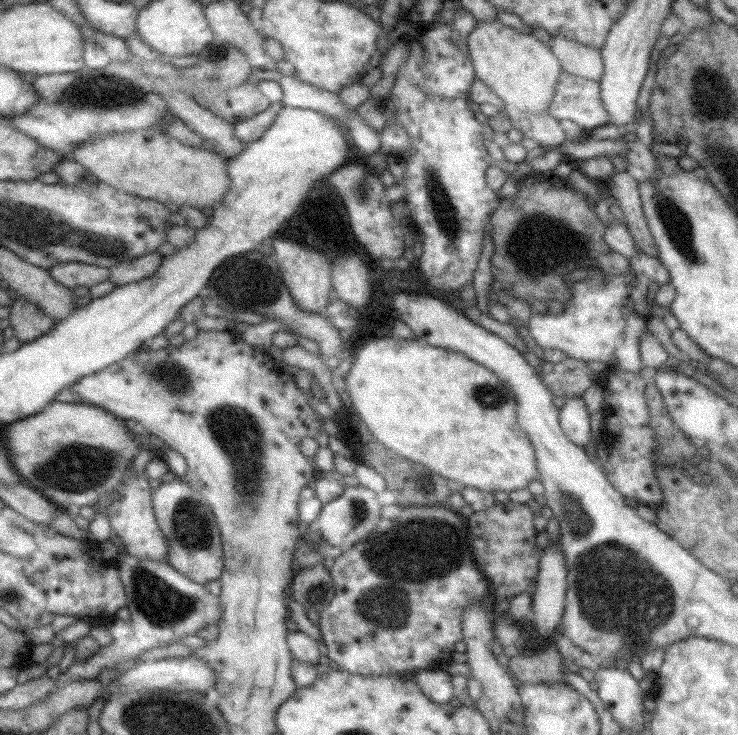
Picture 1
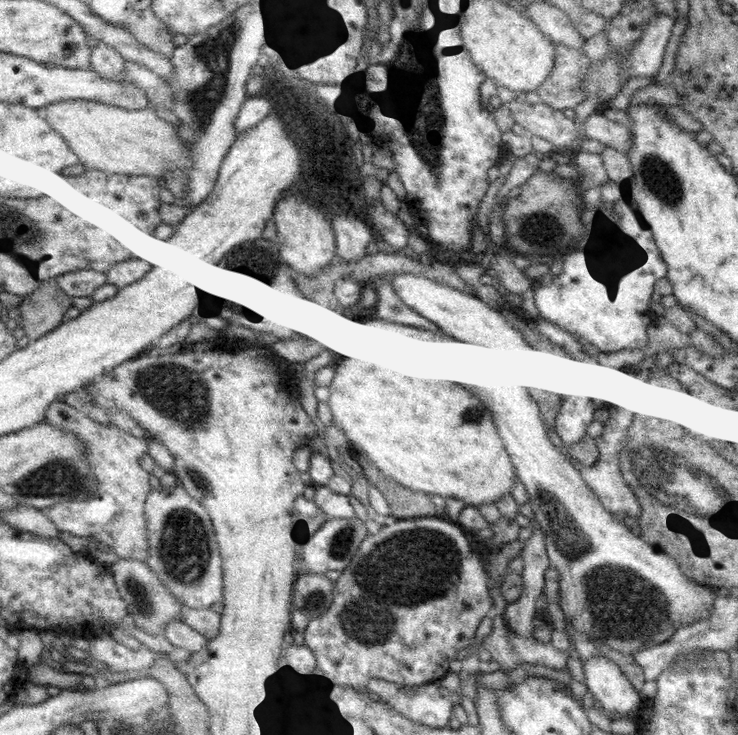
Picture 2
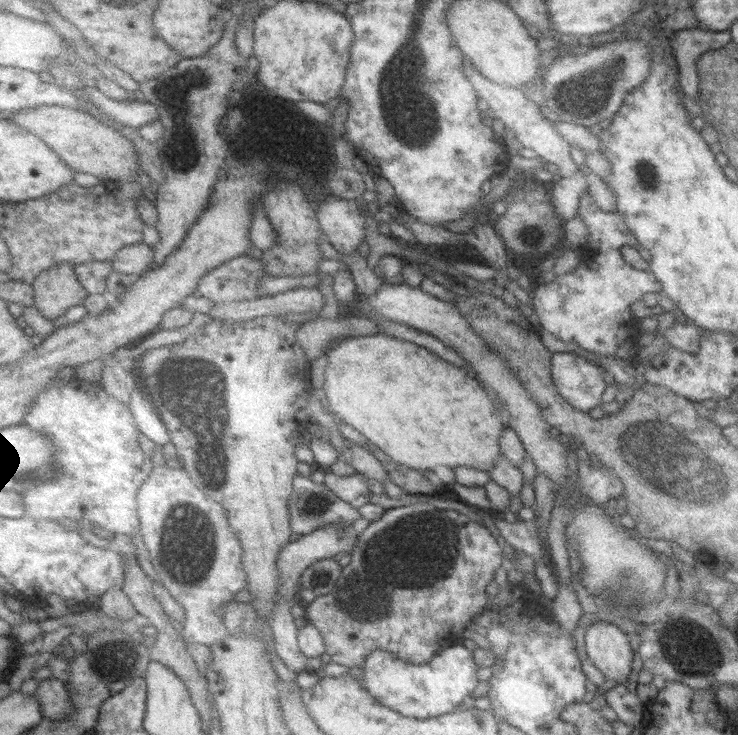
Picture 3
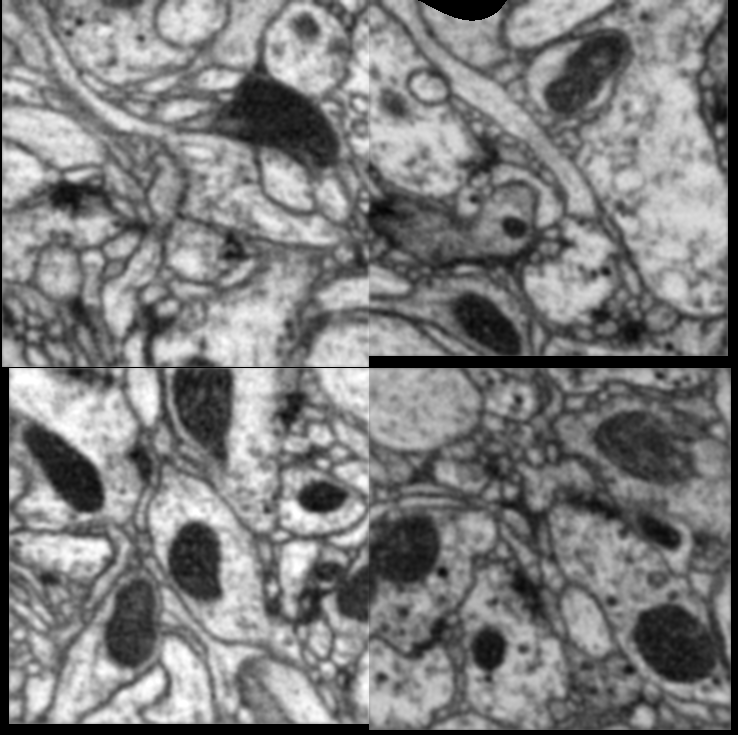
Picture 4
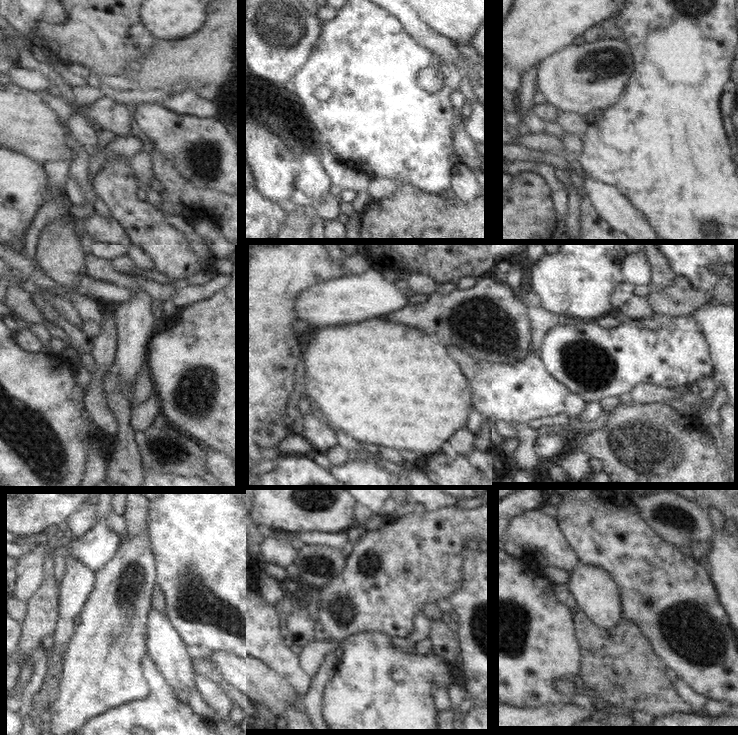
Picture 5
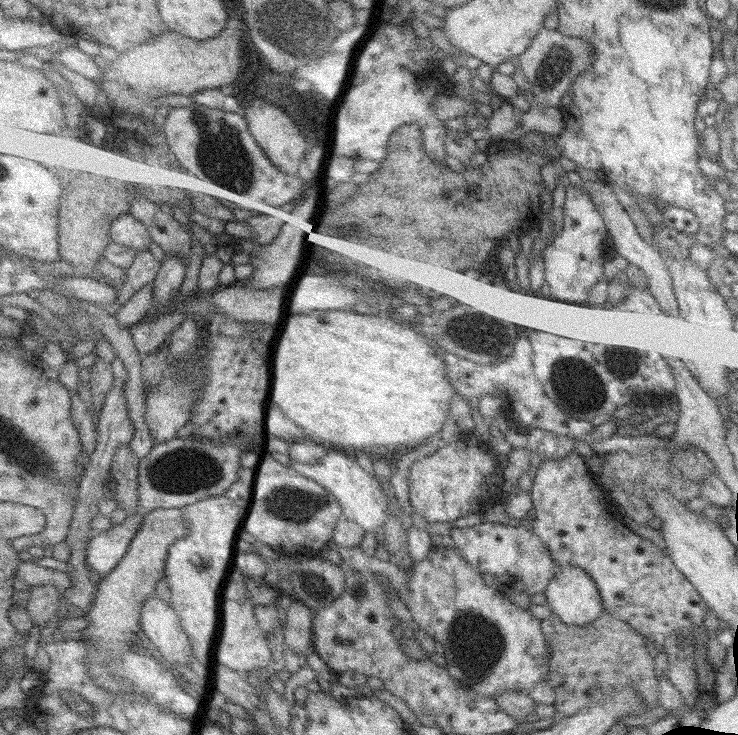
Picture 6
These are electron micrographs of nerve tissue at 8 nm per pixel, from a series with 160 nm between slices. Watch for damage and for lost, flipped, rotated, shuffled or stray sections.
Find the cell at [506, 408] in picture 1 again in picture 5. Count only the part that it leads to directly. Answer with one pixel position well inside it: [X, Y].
[385, 384]

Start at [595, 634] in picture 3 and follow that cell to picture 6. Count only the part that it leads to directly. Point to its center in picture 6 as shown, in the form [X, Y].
[571, 594]

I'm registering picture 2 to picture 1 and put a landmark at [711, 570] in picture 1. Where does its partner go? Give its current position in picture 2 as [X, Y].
[707, 582]

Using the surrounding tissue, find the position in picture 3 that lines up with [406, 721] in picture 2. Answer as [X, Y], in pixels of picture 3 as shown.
[413, 702]

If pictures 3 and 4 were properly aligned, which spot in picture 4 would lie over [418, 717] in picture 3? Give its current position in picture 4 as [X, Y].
[408, 720]

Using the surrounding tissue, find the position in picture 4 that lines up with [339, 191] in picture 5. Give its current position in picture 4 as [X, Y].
[349, 192]

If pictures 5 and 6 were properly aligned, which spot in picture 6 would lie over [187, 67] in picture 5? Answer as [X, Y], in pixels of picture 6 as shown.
[207, 63]

